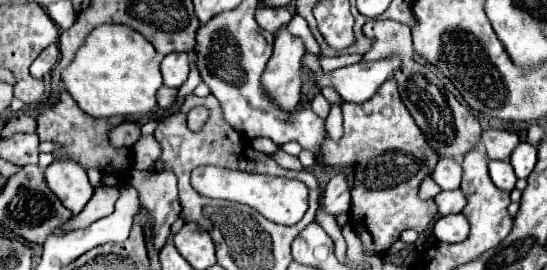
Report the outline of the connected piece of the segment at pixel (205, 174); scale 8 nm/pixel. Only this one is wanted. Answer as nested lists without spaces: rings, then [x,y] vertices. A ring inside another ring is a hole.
[[[200,166],[192,172],[192,186],[202,196],[208,198],[248,204],[254,210],[258,210],[264,218],[276,224],[296,224],[308,210],[308,188],[300,180],[290,180],[280,176],[258,176],[258,174],[220,168],[220,166]]]

